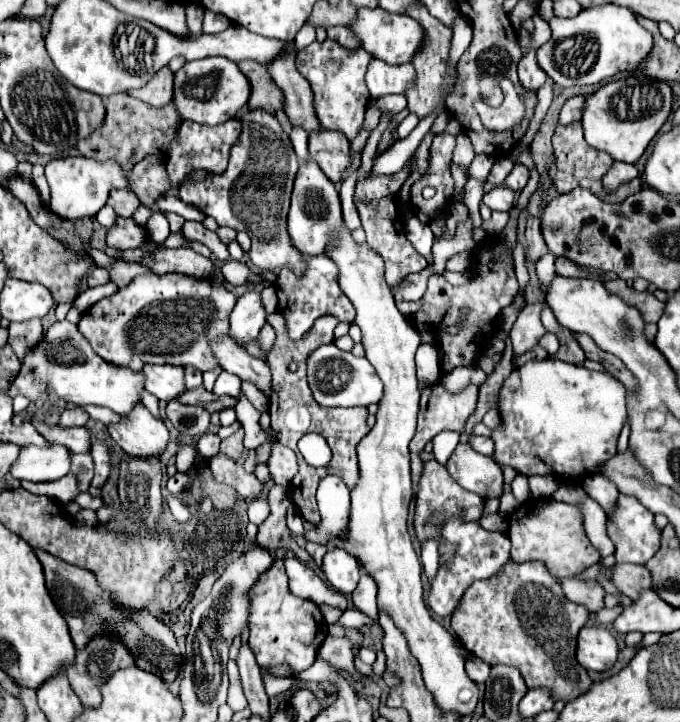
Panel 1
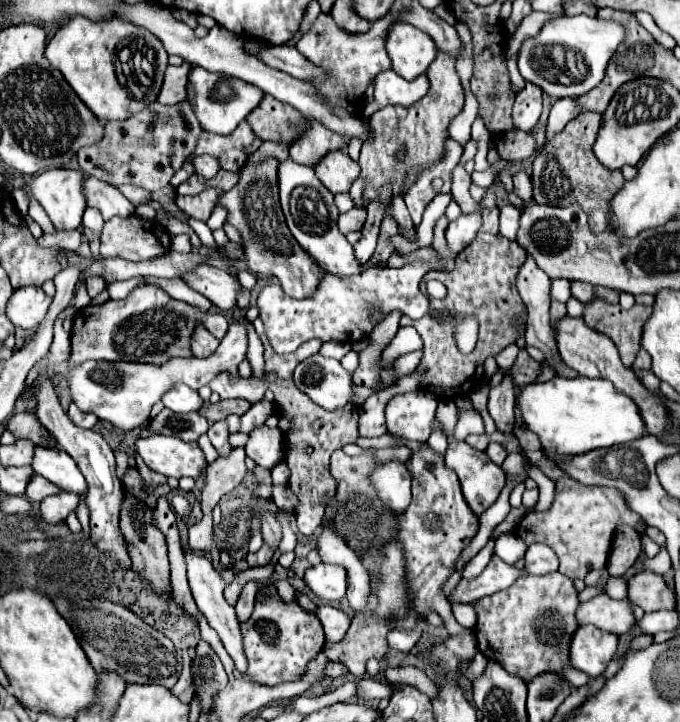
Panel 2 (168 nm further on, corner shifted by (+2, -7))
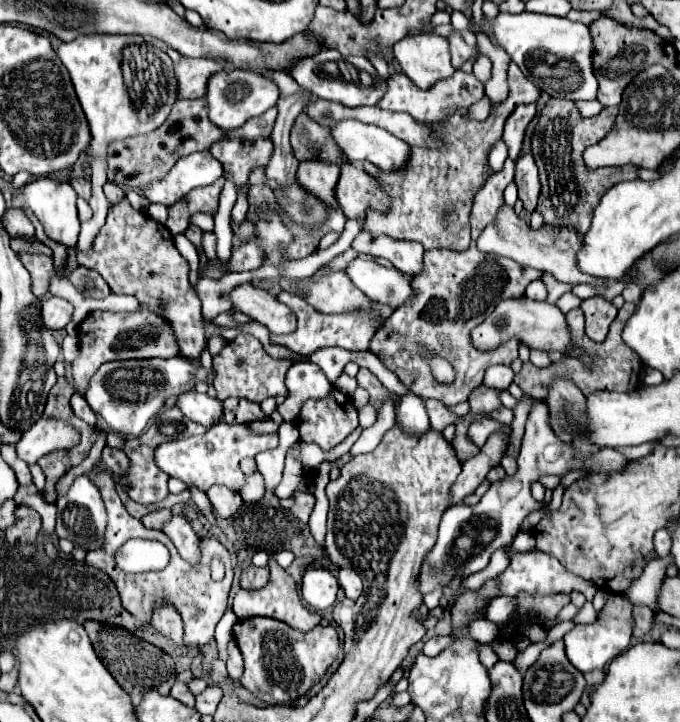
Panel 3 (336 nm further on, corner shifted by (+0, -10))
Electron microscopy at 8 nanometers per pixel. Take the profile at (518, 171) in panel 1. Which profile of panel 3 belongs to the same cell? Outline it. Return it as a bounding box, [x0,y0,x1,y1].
[514,154,540,212]

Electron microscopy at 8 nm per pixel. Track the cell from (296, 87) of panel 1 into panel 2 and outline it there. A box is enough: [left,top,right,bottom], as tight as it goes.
[290,119,348,167]

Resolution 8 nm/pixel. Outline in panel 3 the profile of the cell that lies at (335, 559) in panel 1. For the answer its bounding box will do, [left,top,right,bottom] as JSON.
[302,570,338,610]

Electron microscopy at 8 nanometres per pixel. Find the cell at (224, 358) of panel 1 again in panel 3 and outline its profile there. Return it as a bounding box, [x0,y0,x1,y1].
[78,198,206,358]

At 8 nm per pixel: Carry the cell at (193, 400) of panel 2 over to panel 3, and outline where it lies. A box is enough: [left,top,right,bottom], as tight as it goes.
[178,390,222,428]

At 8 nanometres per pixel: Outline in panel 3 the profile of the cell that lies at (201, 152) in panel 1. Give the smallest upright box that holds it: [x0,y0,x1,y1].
[210,140,272,186]

